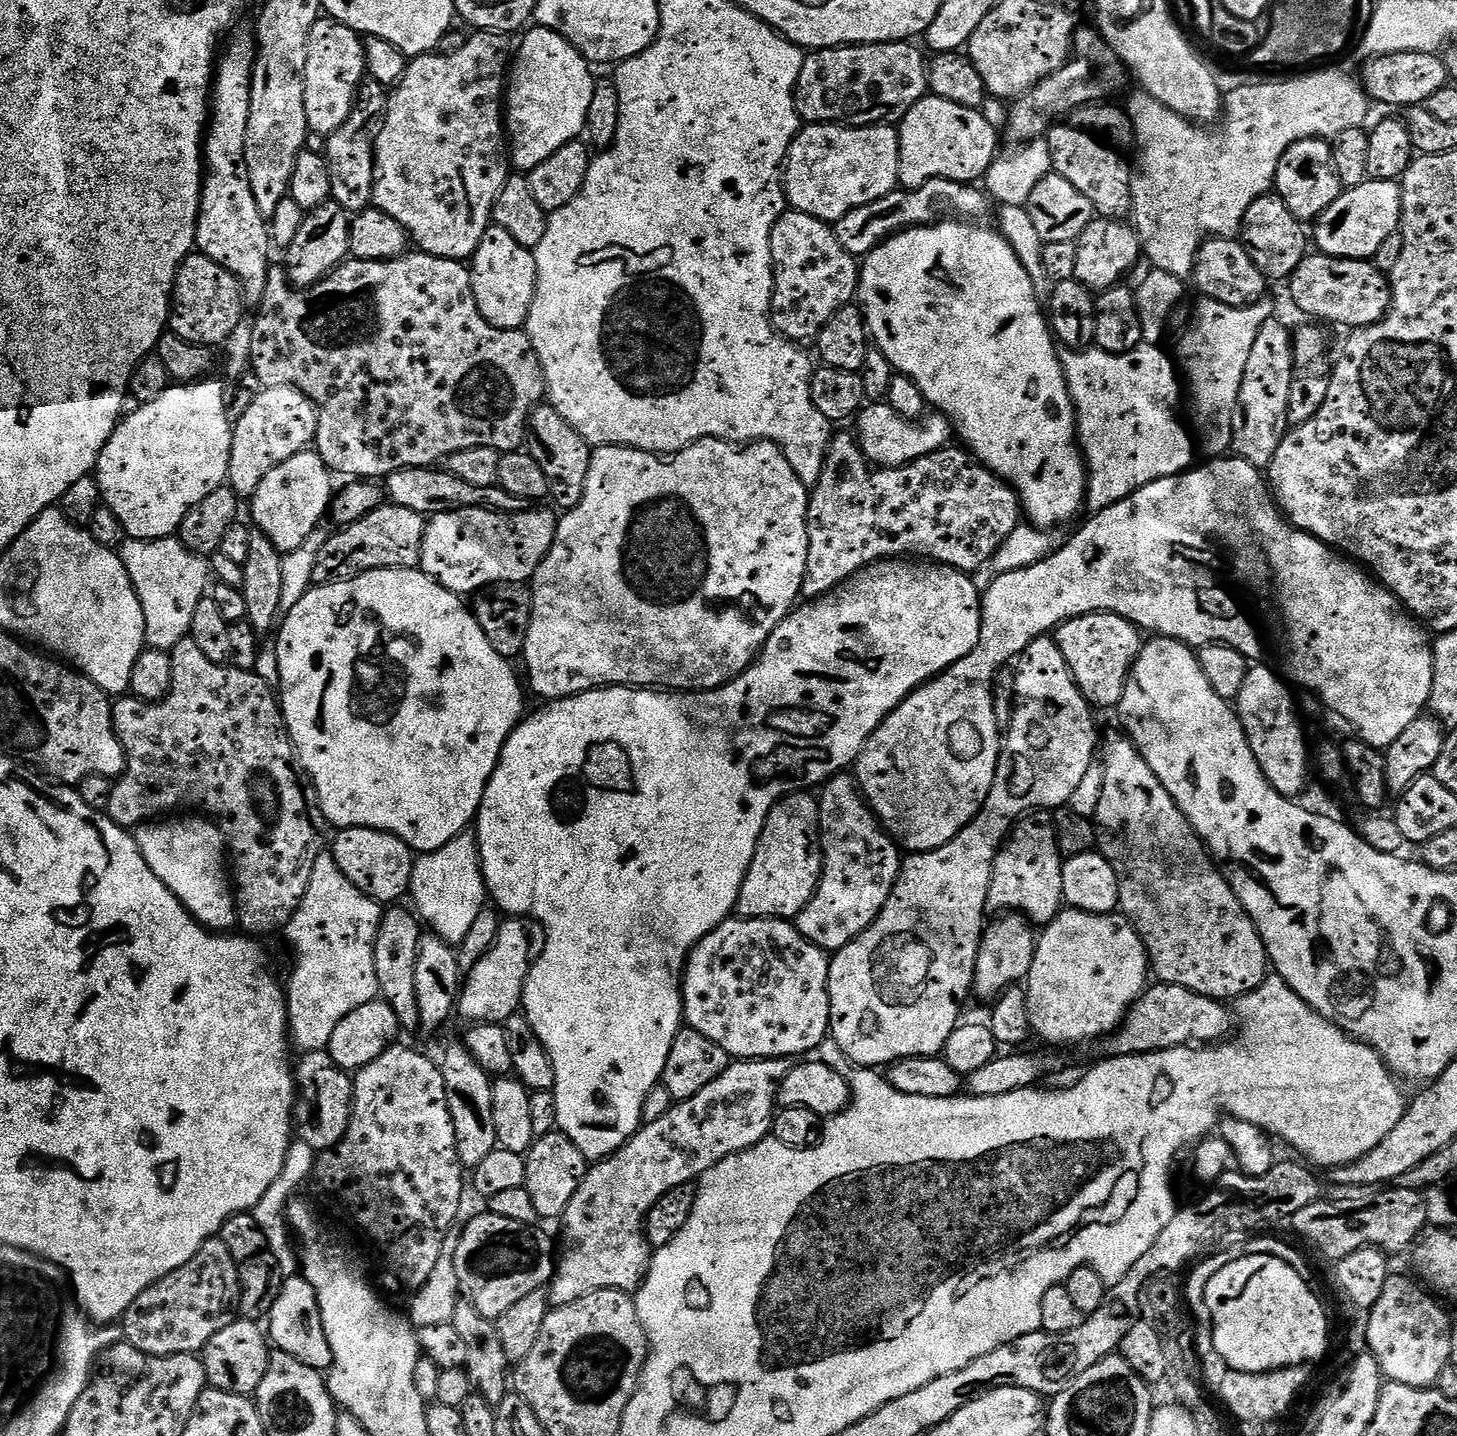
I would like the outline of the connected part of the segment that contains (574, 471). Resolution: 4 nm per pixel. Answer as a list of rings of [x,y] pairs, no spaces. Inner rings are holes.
[[[547,402],[541,403],[528,416],[526,451],[534,458],[534,462],[538,462],[538,466],[542,466],[542,474],[548,483],[548,495],[551,503],[557,504],[557,509],[567,510],[582,502],[582,494],[586,490],[586,474],[590,474],[593,445],[584,440],[582,434],[578,434],[578,430],[574,430],[574,426],[570,426],[570,422],[566,422],[566,418],[562,418],[562,414],[555,412],[552,405]]]

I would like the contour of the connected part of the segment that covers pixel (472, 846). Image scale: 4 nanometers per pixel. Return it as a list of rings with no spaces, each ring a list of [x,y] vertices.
[[[465,830],[458,833],[446,846],[433,852],[425,852],[412,865],[412,887],[410,897],[416,905],[414,911],[425,925],[430,927],[431,935],[453,946],[462,944],[470,926],[478,918],[481,911],[486,908],[486,889],[484,886],[484,871],[480,868],[480,849],[476,847],[476,833]]]

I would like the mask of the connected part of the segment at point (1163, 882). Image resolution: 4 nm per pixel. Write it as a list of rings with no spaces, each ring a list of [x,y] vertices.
[[[1119,731],[1117,732],[1110,733],[1108,741],[1105,744],[1103,741],[1102,744],[1102,756],[1104,752],[1102,763],[1106,774],[1106,782],[1102,784],[1102,798],[1098,798],[1098,810],[1094,817],[1094,823],[1098,829],[1099,851],[1103,852],[1105,858],[1110,862],[1110,866],[1114,866],[1114,874],[1118,874],[1118,886],[1120,887],[1119,911],[1131,921],[1137,934],[1140,935],[1140,941],[1144,943],[1144,949],[1148,951],[1151,971],[1159,983],[1186,986],[1186,990],[1194,990],[1198,994],[1209,996],[1221,1002],[1235,1002],[1246,995],[1247,992],[1252,992],[1258,986],[1262,986],[1262,982],[1268,979],[1270,961],[1266,946],[1262,942],[1250,914],[1246,914],[1242,902],[1238,902],[1234,890],[1228,884],[1228,879],[1220,871],[1216,861],[1212,859],[1208,849],[1200,841],[1199,834],[1190,826],[1186,814],[1182,814],[1182,810],[1178,810],[1174,798],[1170,798],[1166,786],[1162,786],[1162,782],[1158,782],[1158,774],[1154,774],[1154,770],[1150,770],[1150,766],[1146,766],[1146,758],[1142,758],[1142,754],[1131,739]]]

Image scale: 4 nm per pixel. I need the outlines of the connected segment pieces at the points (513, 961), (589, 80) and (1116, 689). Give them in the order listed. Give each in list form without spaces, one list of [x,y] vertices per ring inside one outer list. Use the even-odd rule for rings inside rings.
[[[508,918],[499,925],[493,944],[472,968],[467,969],[462,980],[458,1016],[473,1024],[503,1024],[521,1011],[524,983],[534,959],[532,940],[523,919]]]
[[[532,26],[520,38],[520,49],[515,49],[506,80],[506,132],[510,137],[511,167],[527,174],[583,133],[597,77],[592,76],[593,69],[584,55],[562,34]]]
[[[1091,612],[1061,624],[1054,633],[1066,666],[1093,709],[1115,709],[1120,703],[1130,670],[1142,647],[1141,629],[1113,612]]]

